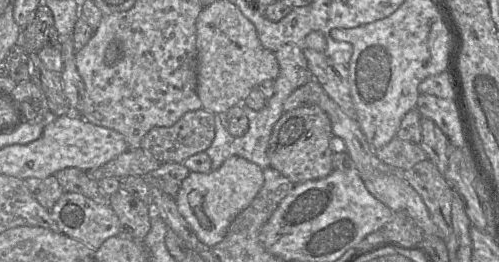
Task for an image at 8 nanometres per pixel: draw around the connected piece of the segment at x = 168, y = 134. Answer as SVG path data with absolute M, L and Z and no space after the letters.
M199 109L185 113L171 127L154 127L142 139L141 147L149 151L161 164L183 163L187 158L205 152L215 137L215 114Z

